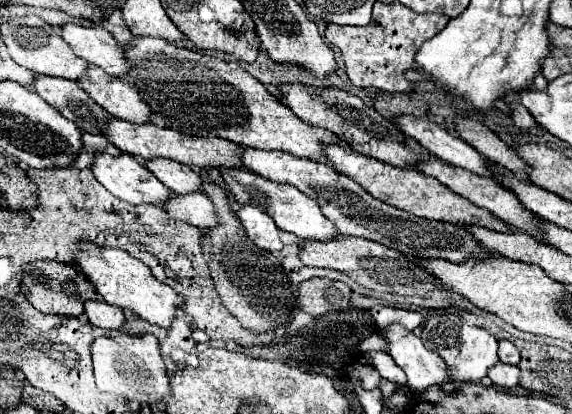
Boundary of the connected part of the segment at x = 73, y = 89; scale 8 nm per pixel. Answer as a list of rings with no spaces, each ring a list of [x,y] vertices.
[[[35,75],[35,93],[55,107],[65,119],[73,121],[81,131],[103,135],[103,125],[109,123],[109,115],[99,107],[77,81]]]

